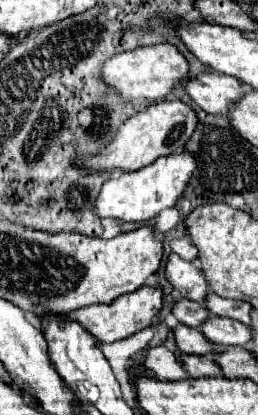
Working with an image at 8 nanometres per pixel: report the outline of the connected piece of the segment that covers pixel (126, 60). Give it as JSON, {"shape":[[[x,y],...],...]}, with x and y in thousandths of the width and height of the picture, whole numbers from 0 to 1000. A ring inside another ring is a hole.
{"shape":[[[663,104],[531,113],[516,123],[484,123],[484,128],[430,137],[399,157],[407,195],[422,195],[422,205],[438,205],[453,219],[469,219],[469,229],[484,229],[492,243],[516,243],[539,234],[585,239],[585,243],[632,239],[640,229],[655,229],[671,219],[671,210],[686,200],[725,190],[725,181],[733,181],[733,152],[709,137],[709,128]]]}

